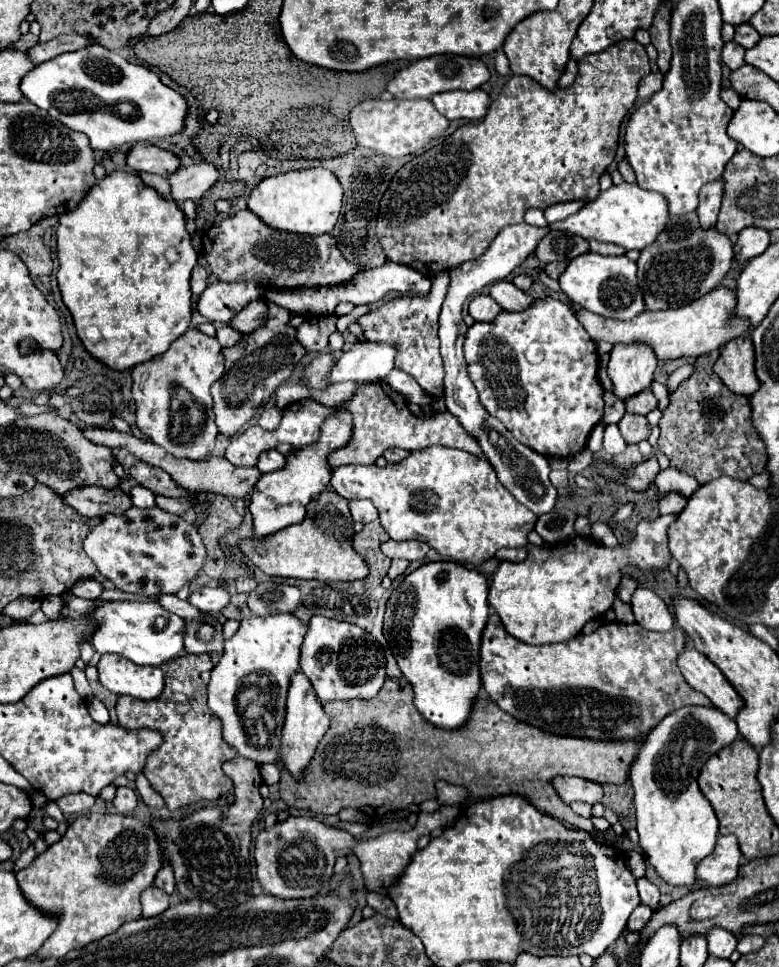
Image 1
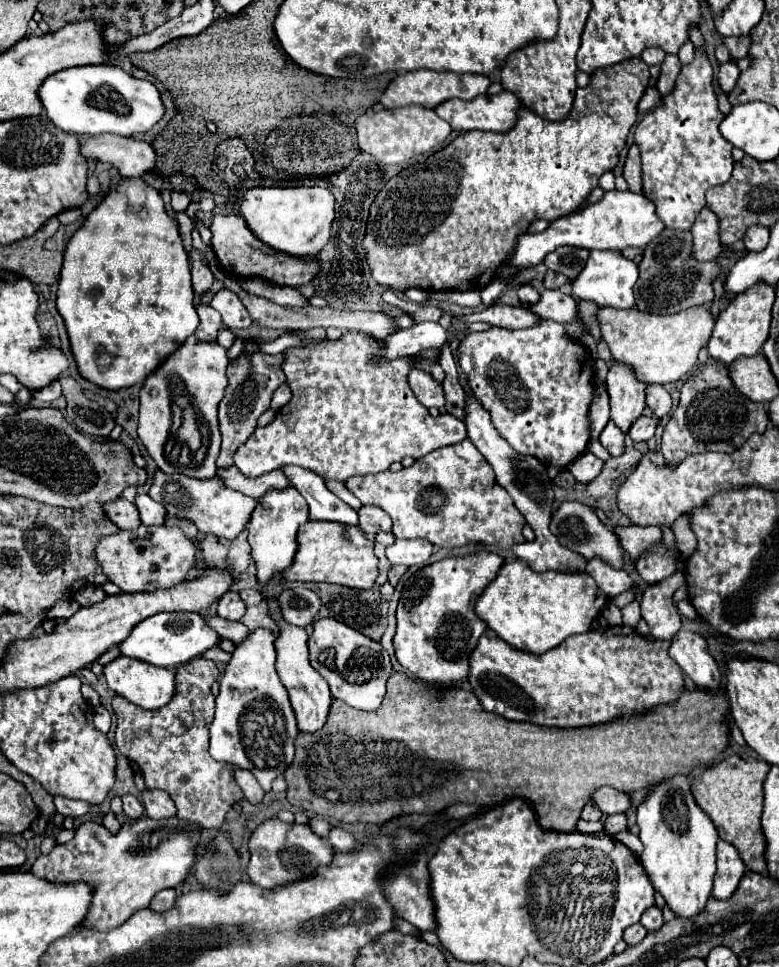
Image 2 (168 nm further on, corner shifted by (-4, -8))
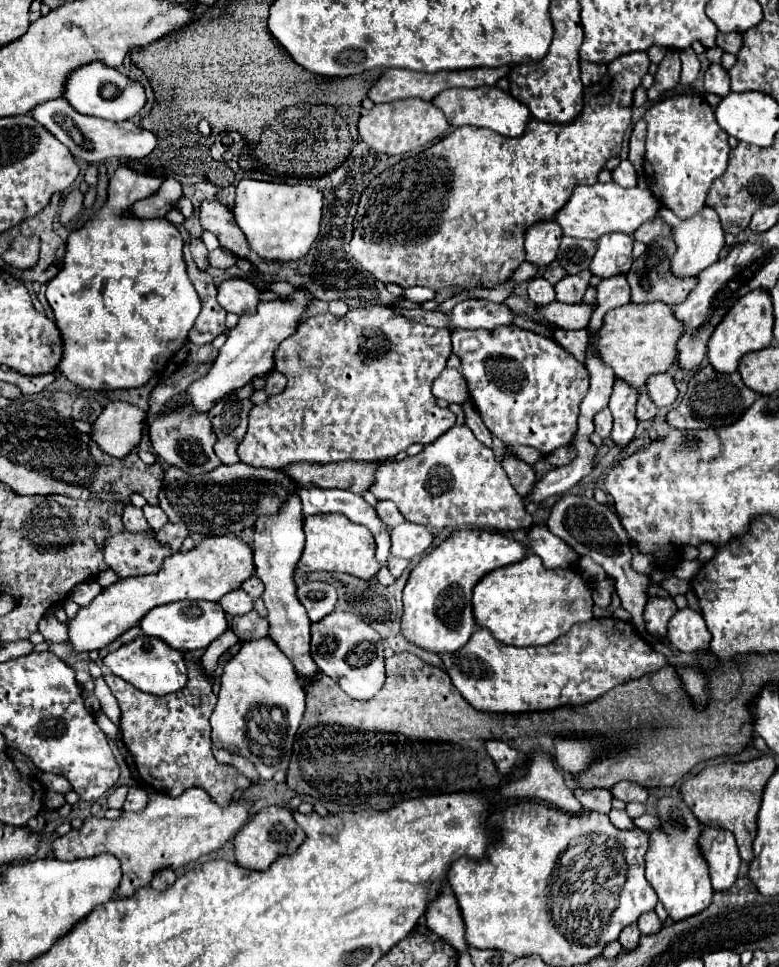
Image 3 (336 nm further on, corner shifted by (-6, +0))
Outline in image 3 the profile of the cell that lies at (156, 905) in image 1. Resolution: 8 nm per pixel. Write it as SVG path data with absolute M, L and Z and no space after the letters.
M162 870L162 872L158 872L154 876L150 888L158 890L158 892L164 892L164 888L170 888L174 884L174 880L176 880L176 874L172 870Z

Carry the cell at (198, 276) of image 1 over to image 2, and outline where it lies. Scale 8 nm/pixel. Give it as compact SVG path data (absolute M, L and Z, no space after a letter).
M192 260L190 270L192 270L192 288L194 288L196 296L202 296L212 286L214 276L212 276L208 264L202 260Z

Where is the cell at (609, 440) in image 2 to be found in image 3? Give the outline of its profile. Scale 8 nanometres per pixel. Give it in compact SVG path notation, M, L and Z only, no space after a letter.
M604 408L604 410L600 410L596 416L594 416L594 426L596 426L596 434L600 436L600 438L608 438L610 436L610 428L612 428L612 414L610 414L610 410L608 408Z

